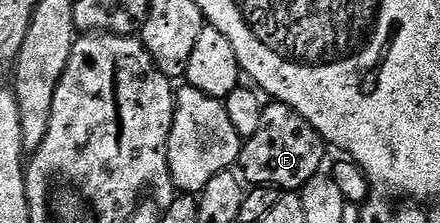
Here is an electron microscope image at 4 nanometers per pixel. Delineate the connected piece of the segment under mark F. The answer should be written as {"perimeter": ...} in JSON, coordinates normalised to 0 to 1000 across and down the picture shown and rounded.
{"perimeter":[[[616,457],[591,511],[591,570],[582,601],[557,614],[539,749],[561,830],[611,834],[650,870],[684,852],[711,789],[734,767],[732,713],[745,686],[745,650],[730,601],[673,493],[630,457]]]}

